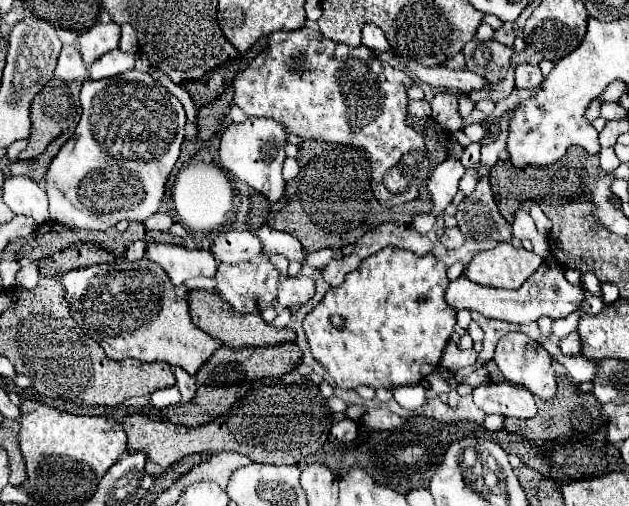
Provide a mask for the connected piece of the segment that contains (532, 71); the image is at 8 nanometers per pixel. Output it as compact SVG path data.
M520 64L516 66L516 88L538 88L542 84L544 76L540 74L538 66L532 64Z

